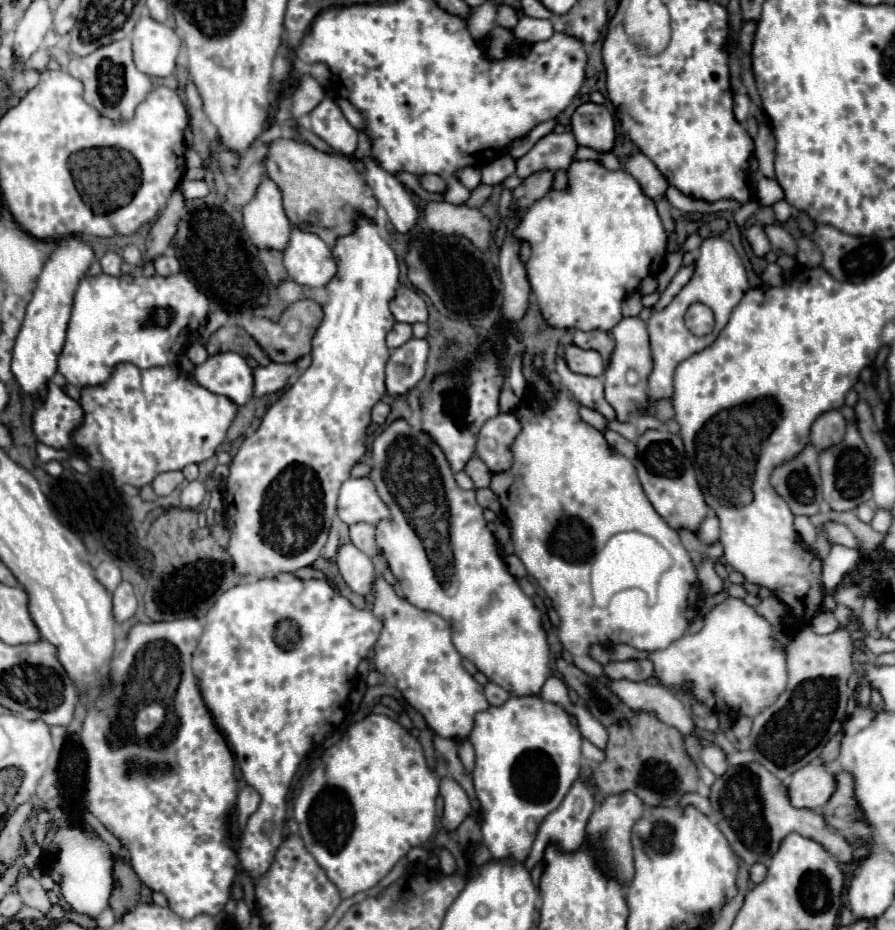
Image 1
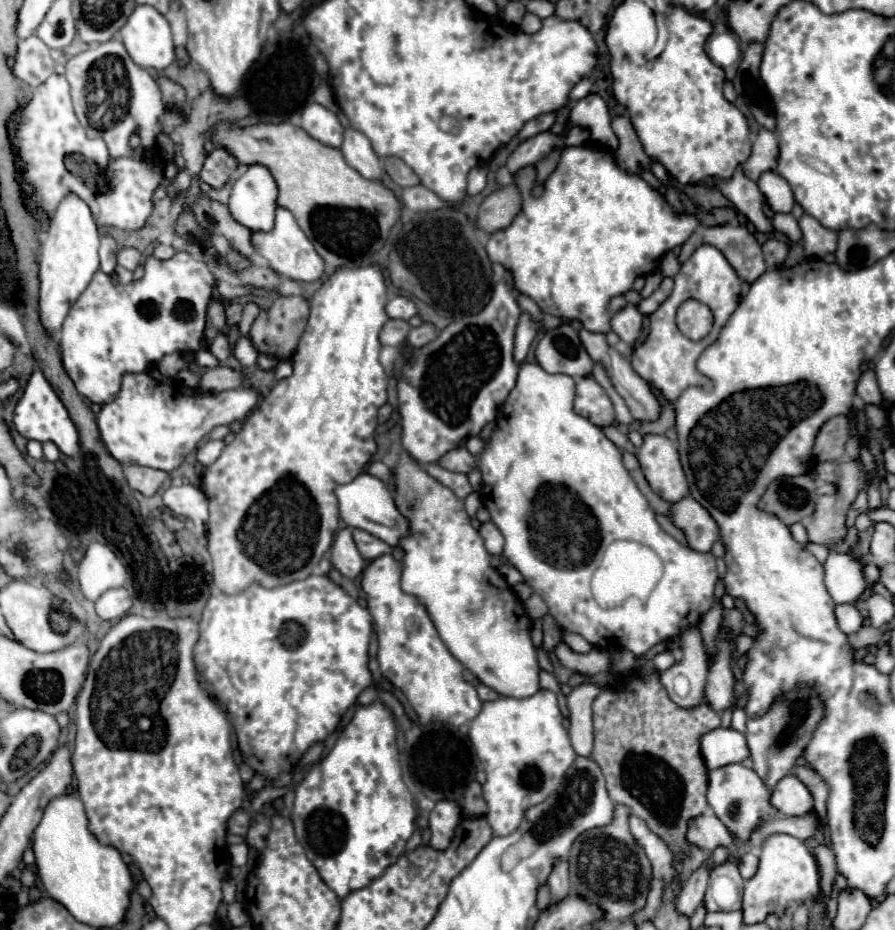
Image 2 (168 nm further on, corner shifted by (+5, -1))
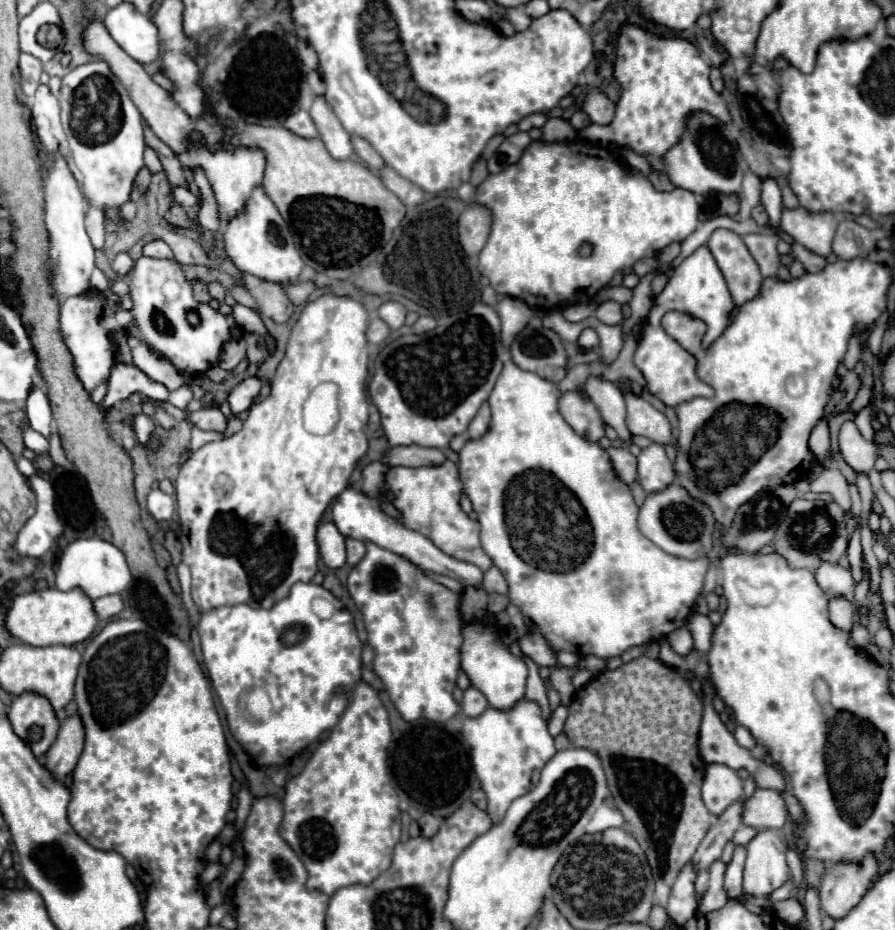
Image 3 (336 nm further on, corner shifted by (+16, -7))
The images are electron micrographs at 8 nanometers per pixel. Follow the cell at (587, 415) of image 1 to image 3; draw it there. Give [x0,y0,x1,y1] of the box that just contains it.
[606,446,638,484]

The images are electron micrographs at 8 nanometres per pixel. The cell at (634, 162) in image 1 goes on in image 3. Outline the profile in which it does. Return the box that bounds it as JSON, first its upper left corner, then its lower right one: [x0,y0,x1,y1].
[574,88,614,124]

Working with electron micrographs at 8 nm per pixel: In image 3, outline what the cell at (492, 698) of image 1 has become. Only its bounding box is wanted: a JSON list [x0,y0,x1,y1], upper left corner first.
[460,686,488,718]

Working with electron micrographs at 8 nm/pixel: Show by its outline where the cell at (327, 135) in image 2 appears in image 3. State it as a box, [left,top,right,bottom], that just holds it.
[284,110,316,138]

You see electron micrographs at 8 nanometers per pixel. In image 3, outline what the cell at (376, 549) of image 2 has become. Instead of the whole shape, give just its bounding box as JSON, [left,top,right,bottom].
[346,538,366,566]

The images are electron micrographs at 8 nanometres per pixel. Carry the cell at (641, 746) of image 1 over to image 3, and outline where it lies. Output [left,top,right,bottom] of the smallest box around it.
[564,656,710,906]

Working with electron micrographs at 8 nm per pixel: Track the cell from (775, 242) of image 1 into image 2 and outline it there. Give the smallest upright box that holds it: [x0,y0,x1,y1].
[715,168,773,234]

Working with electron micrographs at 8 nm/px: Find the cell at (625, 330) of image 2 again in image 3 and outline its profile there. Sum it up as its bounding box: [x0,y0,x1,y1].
[594,300,622,324]

